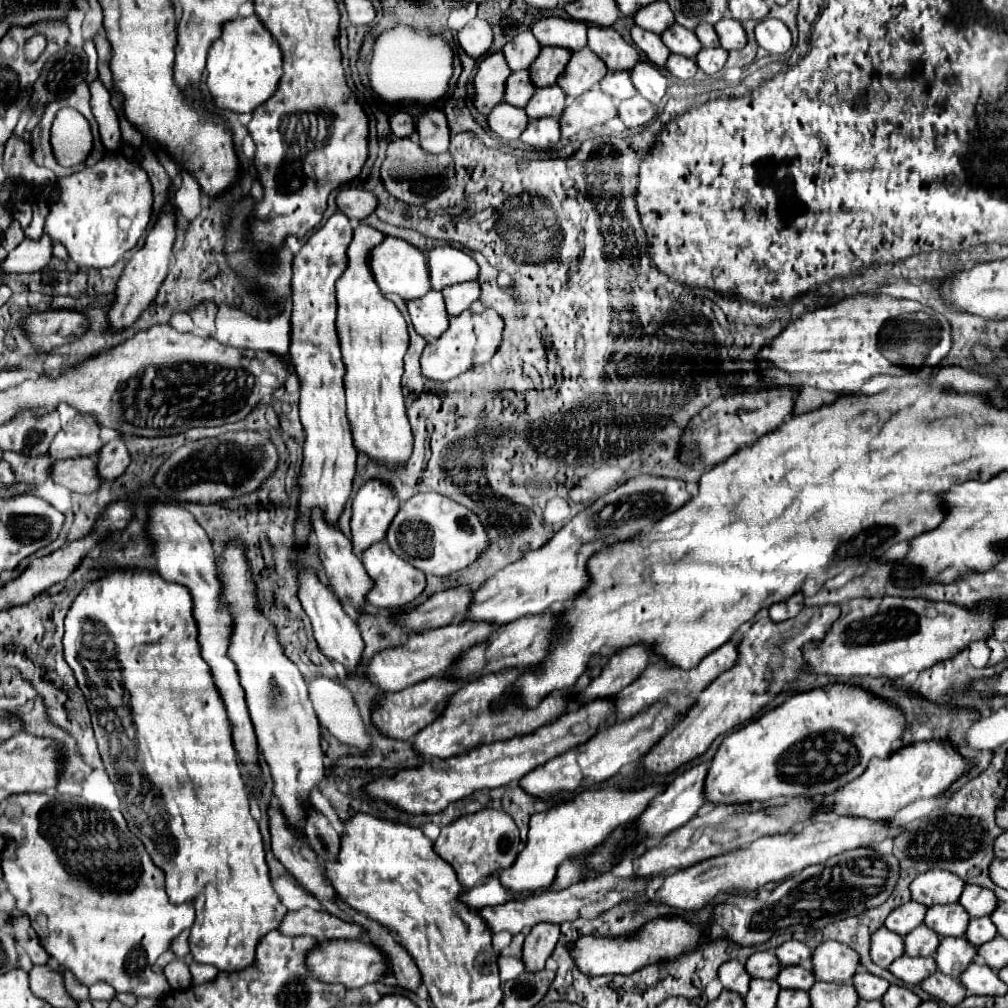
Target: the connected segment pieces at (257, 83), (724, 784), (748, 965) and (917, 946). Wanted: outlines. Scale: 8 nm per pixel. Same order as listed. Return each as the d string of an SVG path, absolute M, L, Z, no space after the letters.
M255 15L237 17L221 25L221 37L213 41L207 55L207 73L207 87L217 109L253 113L277 91L283 75L283 53Z
M833 683L827 687L795 693L779 707L763 713L723 739L705 779L705 797L709 803L743 803L769 801L773 797L809 797L819 799L833 793L837 787L853 781L865 771L873 757L889 757L899 747L905 729L903 713L897 705L863 691L861 687Z
M757 951L751 957L747 957L745 961L745 971L751 977L759 977L759 979L773 979L777 977L781 965L777 961L777 957L773 955L773 951Z
M919 925L909 935L905 935L905 953L911 957L933 957L937 951L939 935L927 925Z

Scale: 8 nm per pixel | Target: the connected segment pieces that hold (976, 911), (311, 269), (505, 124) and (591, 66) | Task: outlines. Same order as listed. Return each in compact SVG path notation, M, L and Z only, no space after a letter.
M965 885L959 897L961 907L969 913L969 917L985 917L991 915L997 907L997 897L993 891L979 885Z
M335 213L321 229L317 229L301 247L301 251L293 259L293 281L291 281L291 349L289 349L289 359L295 365L295 371L301 381L301 401L299 401L299 411L301 411L301 423L305 429L305 461L303 461L303 471L299 477L301 485L301 499L299 499L299 519L295 525L295 537L299 543L305 543L309 535L313 533L309 525L309 513L311 507L317 505L325 511L325 519L335 525L339 515L343 513L345 501L351 495L351 485L353 485L353 475L355 475L355 459L357 459L357 449L353 449L353 433L349 433L349 419L345 413L345 363L341 361L341 349L339 349L339 337L337 337L337 327L335 327L335 311L337 311L337 301L335 301L335 281L345 273L347 269L347 247L353 239L353 225L343 213Z
M499 103L487 115L487 125L499 139L515 141L519 139L519 135L523 133L527 125L527 115L523 109L511 107L507 103Z
M585 47L571 55L569 63L565 65L565 71L557 77L557 85L567 97L579 97L581 93L597 85L605 73L607 69L601 57L597 57L591 49Z

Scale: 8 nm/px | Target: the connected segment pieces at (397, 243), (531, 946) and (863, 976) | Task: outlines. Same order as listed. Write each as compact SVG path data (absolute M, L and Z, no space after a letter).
M387 235L381 245L375 245L369 253L369 267L381 293L397 293L401 299L417 299L431 291L425 255L403 239Z
M539 923L531 929L525 937L523 945L523 963L527 973L537 973L545 967L545 961L551 957L559 939L559 925L557 923Z
M857 971L853 975L853 987L861 999L879 999L889 989L889 983L881 977L871 975L871 973Z

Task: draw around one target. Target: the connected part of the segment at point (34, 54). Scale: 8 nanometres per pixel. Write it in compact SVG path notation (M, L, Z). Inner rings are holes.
M35 35L33 39L29 39L27 41L27 45L25 45L25 53L27 53L27 57L29 57L29 61L35 61L39 55L41 55L41 51L45 49L45 37L43 35Z

